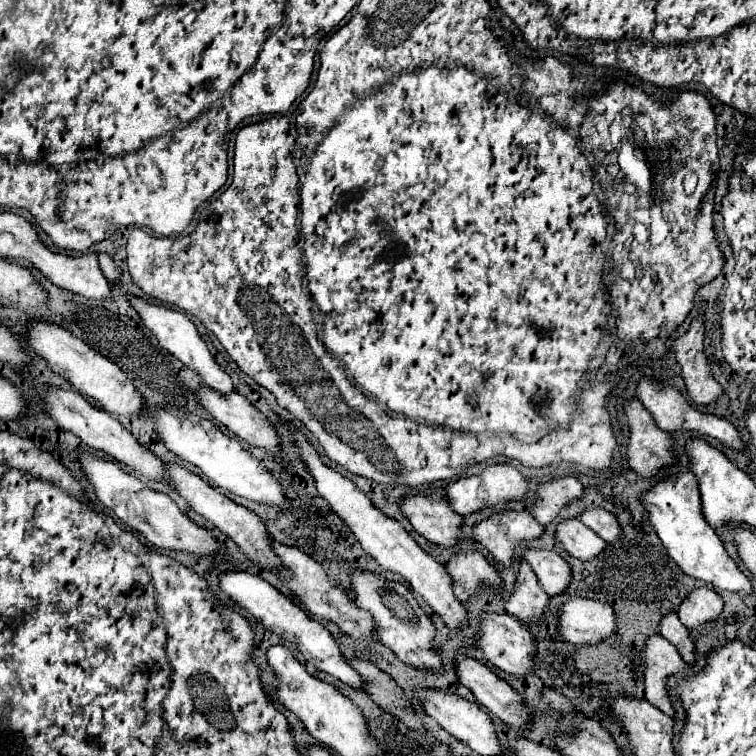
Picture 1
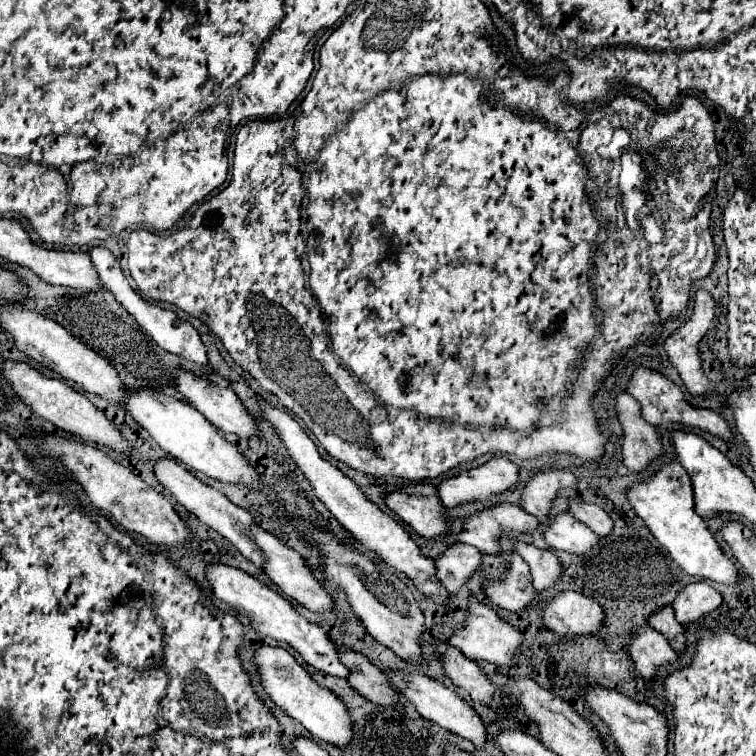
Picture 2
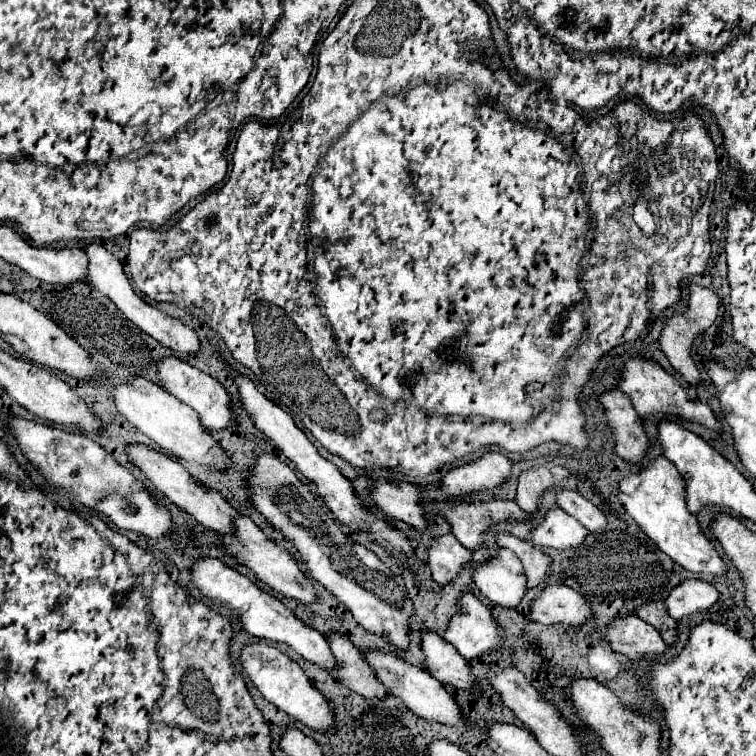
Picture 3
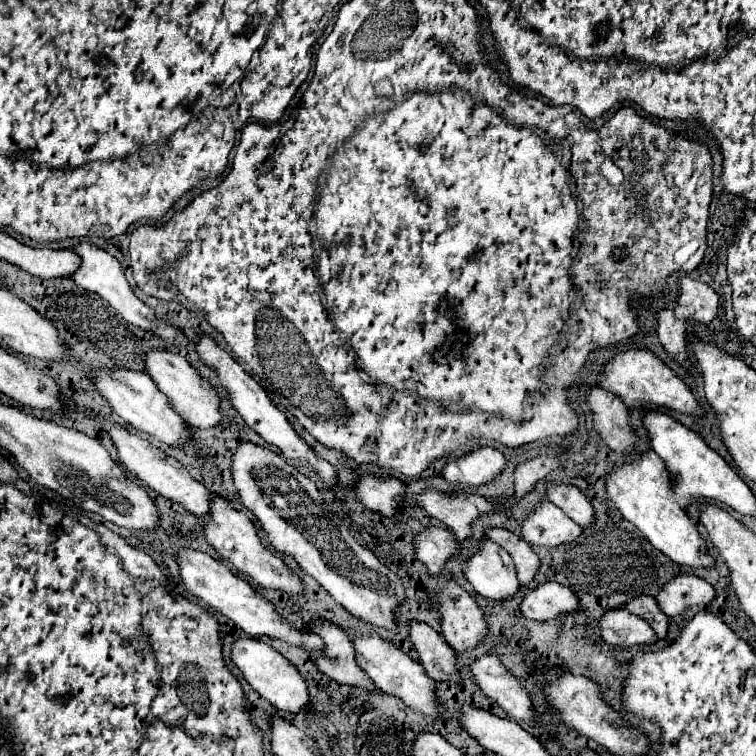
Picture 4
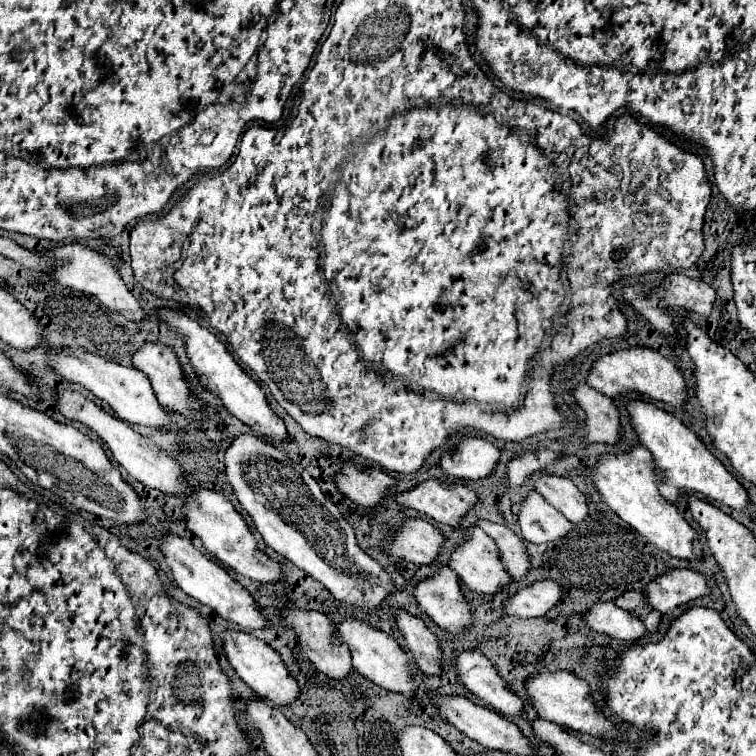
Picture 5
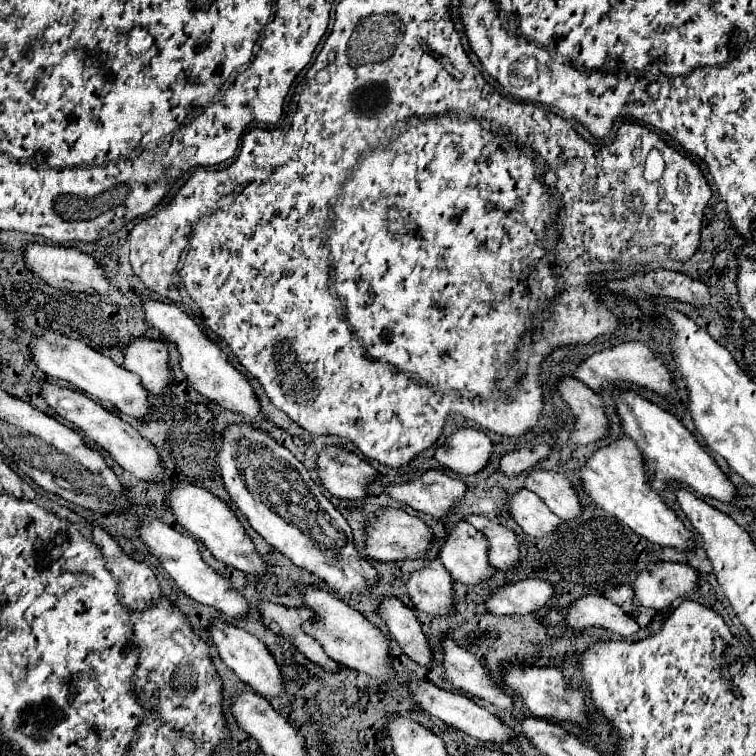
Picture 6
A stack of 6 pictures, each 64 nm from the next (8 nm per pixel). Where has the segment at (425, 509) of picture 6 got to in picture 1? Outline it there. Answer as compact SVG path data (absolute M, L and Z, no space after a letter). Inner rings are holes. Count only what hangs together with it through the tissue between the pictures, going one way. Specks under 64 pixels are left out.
M500 512L474 526L476 542L480 542L504 568L516 560L516 548L544 534L530 512Z

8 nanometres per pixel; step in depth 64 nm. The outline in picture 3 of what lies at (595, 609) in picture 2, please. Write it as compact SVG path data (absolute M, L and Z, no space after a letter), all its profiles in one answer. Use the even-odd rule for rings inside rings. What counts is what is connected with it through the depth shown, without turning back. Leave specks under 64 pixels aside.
M548 586L532 604L530 616L538 624L582 626L592 618L588 600L568 586Z

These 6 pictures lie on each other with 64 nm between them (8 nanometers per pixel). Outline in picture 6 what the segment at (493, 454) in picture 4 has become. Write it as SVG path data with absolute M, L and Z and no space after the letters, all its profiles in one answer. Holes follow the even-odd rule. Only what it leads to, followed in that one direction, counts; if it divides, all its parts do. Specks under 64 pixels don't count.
M458 428L444 446L440 446L434 458L456 474L478 474L490 460L490 438L474 428Z

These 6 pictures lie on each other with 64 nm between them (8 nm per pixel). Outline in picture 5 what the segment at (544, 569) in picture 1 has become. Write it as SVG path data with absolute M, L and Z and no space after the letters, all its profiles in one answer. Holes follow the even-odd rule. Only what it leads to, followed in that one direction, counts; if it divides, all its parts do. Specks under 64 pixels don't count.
M480 520L478 526L482 526L482 530L500 548L500 560L506 566L506 570L512 574L512 578L516 582L522 580L530 570L530 558L528 558L528 550L524 546L524 540L520 540L510 528L502 526L502 524Z

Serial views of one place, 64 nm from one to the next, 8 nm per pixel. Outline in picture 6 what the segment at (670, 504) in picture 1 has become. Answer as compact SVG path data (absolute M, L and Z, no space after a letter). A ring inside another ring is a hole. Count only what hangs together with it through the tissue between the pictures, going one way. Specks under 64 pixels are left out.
M628 436L608 444L606 448L598 448L590 456L586 466L582 468L582 484L588 496L598 506L620 518L626 526L630 526L636 534L644 536L652 544L670 546L674 550L688 550L692 532L684 526L684 522L676 516L676 512L666 506L666 502L658 496L658 492L650 488L644 474L642 452L638 452L638 446Z

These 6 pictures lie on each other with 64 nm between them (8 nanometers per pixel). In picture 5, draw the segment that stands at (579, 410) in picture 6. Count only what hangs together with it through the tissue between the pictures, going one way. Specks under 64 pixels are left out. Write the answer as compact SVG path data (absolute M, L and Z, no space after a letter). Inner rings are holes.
M582 384L576 388L576 400L586 412L586 434L590 442L614 446L620 440L620 410L606 394Z

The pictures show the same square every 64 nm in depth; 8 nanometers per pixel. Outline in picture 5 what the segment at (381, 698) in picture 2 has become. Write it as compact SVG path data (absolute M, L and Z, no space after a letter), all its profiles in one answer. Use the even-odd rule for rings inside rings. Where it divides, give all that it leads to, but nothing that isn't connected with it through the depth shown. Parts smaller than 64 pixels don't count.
M282 610L280 616L286 620L286 624L296 632L296 640L302 648L302 652L310 658L310 662L326 676L334 680L342 680L350 674L354 674L354 666L350 664L350 652L342 640L338 640L338 632L334 628L334 622L322 614L322 612L308 612L308 610Z

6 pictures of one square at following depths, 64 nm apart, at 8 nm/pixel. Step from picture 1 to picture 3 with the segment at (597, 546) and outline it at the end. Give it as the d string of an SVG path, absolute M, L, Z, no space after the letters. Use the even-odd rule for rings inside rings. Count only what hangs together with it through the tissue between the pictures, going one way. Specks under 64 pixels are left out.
M552 508L534 526L534 532L532 532L534 544L546 546L546 548L558 548L558 550L578 548L586 536L588 536L588 530L576 518L570 518L560 508Z

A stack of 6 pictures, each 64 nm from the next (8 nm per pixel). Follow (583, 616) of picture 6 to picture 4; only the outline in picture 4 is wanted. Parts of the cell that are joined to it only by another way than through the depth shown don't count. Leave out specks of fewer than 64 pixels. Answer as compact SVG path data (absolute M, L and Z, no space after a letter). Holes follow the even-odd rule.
M624 608L610 610L600 618L602 638L616 648L634 648L656 644L656 634L646 620L626 612Z

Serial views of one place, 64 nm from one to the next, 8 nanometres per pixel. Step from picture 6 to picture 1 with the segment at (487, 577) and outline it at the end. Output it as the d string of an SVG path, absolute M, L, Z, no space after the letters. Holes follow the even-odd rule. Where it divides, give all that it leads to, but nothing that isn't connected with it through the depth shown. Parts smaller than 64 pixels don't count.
M522 562L514 594L504 602L506 612L516 616L522 624L542 624L548 604L550 596L538 584L538 578L530 570L530 564Z

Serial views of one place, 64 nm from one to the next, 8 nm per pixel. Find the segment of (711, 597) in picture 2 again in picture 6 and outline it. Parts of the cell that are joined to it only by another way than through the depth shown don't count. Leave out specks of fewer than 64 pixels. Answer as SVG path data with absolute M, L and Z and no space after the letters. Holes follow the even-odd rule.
M662 562L652 564L650 570L640 572L634 588L634 604L664 610L674 600L686 598L694 590L698 590L700 578L698 572L688 564Z

